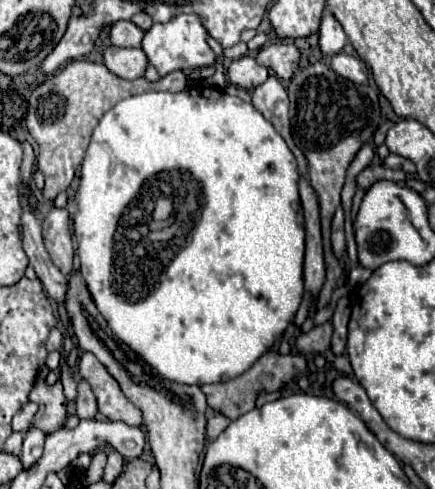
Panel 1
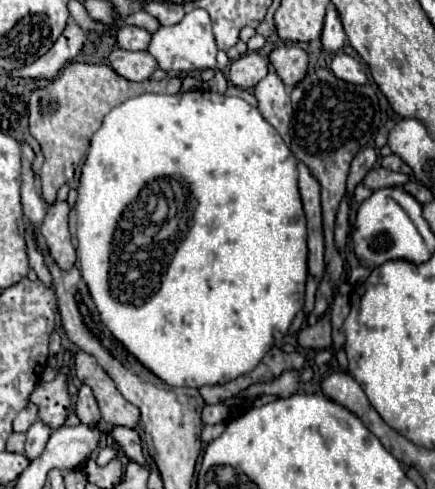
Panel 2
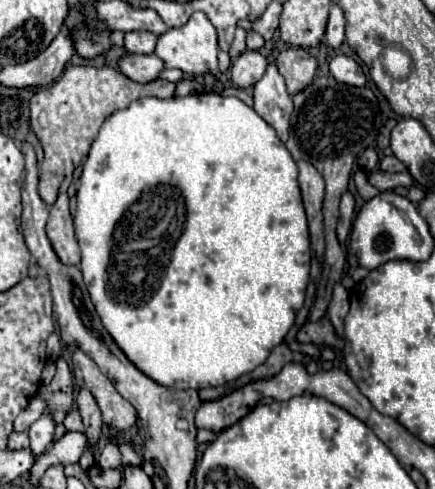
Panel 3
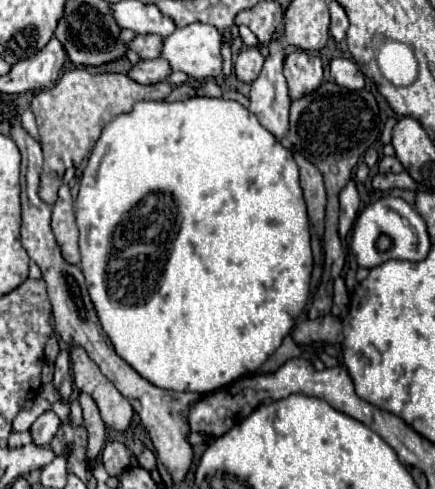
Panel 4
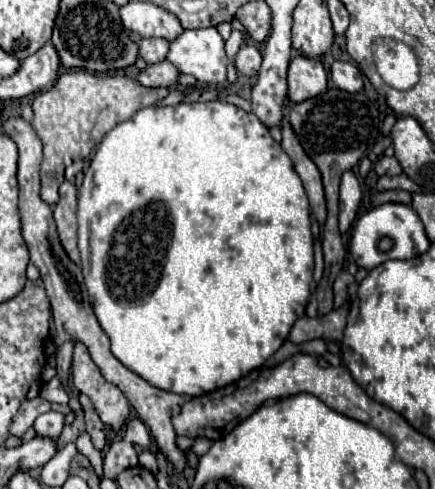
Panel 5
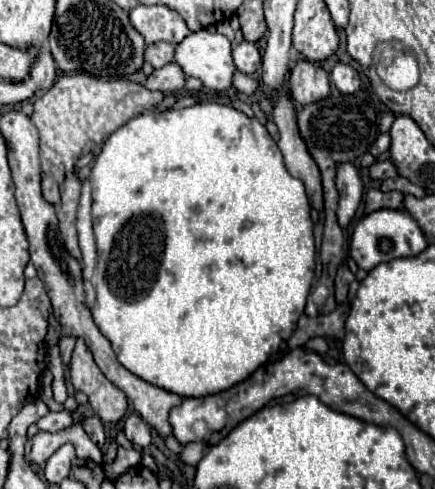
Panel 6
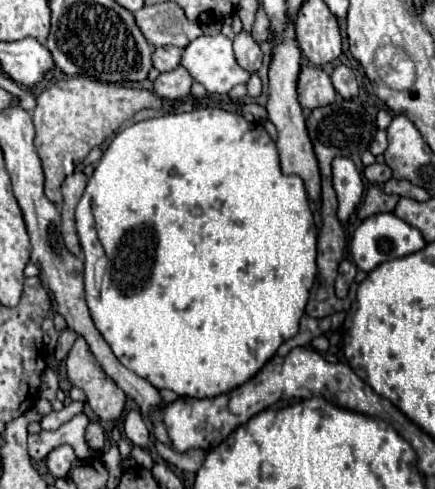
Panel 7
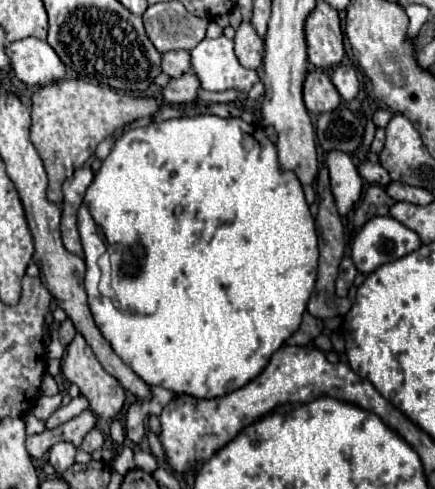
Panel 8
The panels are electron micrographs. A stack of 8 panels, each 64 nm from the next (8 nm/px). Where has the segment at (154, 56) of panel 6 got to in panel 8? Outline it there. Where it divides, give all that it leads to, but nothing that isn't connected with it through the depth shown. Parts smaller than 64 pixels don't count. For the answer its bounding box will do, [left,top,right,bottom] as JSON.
[160,50,190,76]

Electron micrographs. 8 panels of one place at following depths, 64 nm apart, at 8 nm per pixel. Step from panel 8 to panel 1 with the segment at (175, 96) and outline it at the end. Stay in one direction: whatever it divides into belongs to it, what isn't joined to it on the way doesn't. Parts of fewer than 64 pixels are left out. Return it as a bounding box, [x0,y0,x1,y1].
[104,46,148,80]

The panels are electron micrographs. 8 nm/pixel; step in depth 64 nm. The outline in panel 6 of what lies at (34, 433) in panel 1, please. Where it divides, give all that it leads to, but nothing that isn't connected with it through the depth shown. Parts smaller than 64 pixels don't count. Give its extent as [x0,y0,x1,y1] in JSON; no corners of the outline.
[36,410,72,432]

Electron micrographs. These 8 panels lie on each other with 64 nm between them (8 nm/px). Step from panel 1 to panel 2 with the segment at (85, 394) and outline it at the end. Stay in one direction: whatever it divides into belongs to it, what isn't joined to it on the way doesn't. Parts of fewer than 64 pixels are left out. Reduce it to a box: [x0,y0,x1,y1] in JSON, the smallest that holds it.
[76,384,100,424]

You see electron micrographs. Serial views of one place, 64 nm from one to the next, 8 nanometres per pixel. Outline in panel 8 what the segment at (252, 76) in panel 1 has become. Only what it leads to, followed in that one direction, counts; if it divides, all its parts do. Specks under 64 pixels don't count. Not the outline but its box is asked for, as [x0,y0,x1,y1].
[234,22,264,70]

